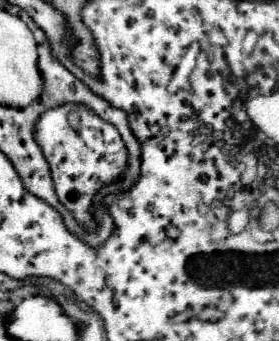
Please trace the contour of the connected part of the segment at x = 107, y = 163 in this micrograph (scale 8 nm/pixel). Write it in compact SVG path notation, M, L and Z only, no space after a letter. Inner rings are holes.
M61 104L45 110L35 122L35 142L43 150L45 160L49 162L55 192L59 200L73 212L79 224L93 230L95 220L89 212L91 200L95 192L119 178L127 168L127 148L117 132L117 128L103 118L99 118L93 110L83 104ZM73 114L79 122L73 122Z

